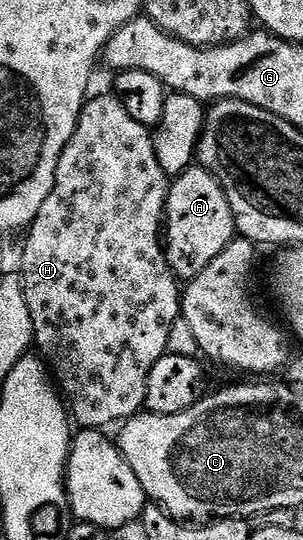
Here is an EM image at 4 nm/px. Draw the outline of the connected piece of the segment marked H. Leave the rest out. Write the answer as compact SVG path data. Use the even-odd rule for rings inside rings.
M114 94L99 95L96 99L95 96L88 98L79 114L77 129L69 145L65 145L63 156L57 165L53 193L45 197L45 205L41 205L37 217L26 232L28 235L23 243L23 271L21 270L25 305L29 305L33 321L34 346L47 364L58 390L65 396L70 414L80 428L107 429L110 423L122 424L132 415L138 415L144 410L149 373L153 365L157 365L157 361L161 361L161 357L167 354L169 329L173 329L173 321L181 318L181 283L167 264L165 243L161 238L165 227L168 190L169 177L165 169L161 169L161 161L157 161L155 140L148 127L133 121L133 117L129 117L129 109L125 109L123 102Z

